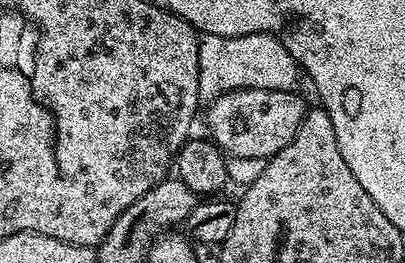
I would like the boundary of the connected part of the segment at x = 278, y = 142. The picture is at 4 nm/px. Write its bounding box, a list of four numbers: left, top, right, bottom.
[206,88,304,161]

